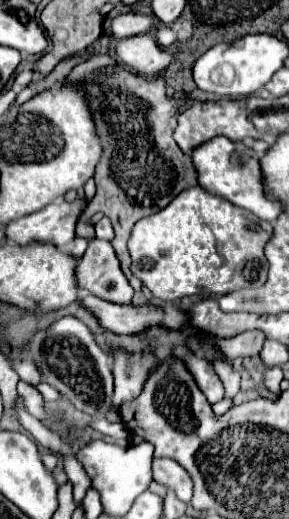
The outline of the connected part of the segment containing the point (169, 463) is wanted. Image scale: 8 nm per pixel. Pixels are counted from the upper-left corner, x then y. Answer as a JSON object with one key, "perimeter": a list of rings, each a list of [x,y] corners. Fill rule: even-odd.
{"perimeter":[[[154,458],[154,480],[162,486],[168,486],[176,492],[182,502],[192,500],[192,480],[188,472],[172,458]]]}

